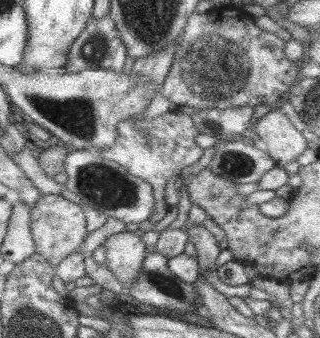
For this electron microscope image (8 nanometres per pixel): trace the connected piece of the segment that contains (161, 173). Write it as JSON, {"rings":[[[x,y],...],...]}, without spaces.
{"rings":[[[170,110],[151,120],[123,121],[117,125],[117,139],[107,149],[101,149],[103,158],[114,161],[131,175],[146,181],[153,190],[154,209],[149,217],[152,223],[165,223],[173,211],[165,203],[165,185],[171,177],[180,175],[185,167],[195,165],[203,149],[195,143],[200,129],[188,114]]]}

